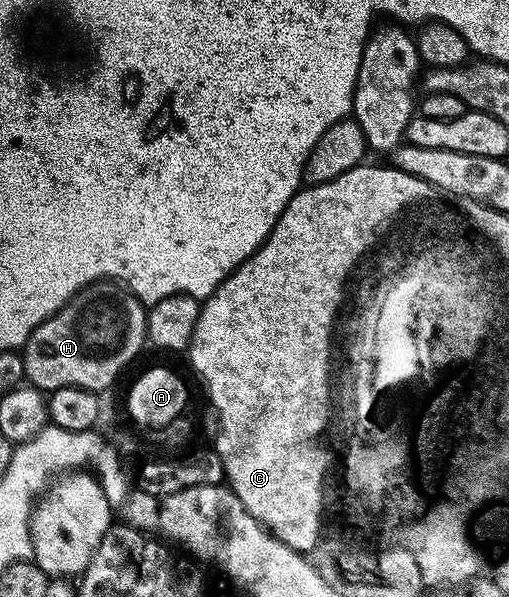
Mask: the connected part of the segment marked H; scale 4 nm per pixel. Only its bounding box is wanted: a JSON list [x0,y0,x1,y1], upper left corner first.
[22,283,149,395]

